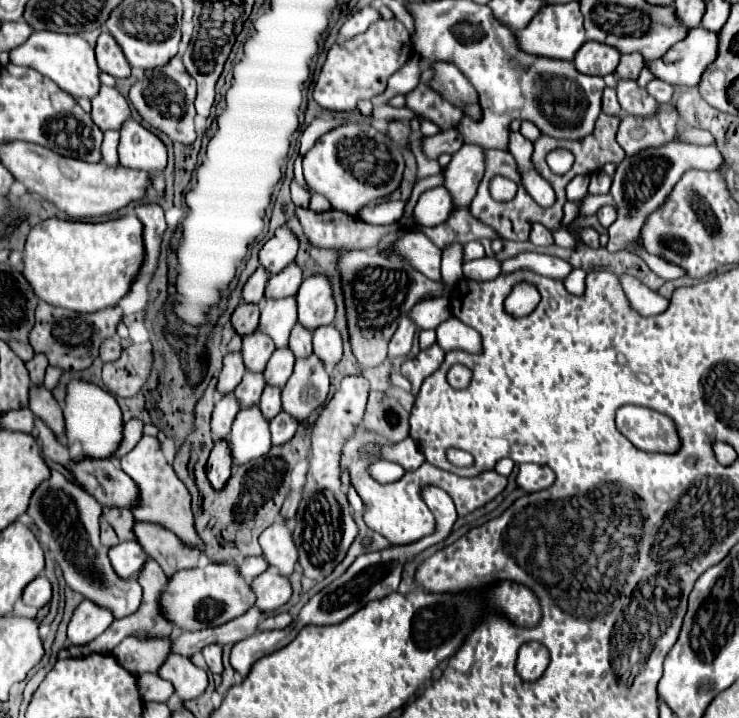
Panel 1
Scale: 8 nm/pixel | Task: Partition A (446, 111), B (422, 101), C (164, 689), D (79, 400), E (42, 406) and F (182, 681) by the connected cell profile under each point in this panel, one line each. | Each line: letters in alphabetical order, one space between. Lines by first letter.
A B
C
D
E
F

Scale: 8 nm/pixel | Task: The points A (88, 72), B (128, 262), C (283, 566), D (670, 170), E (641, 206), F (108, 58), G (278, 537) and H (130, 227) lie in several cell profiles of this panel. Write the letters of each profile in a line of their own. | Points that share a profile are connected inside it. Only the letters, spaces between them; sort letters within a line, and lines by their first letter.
A
B H
C G
D E
F

